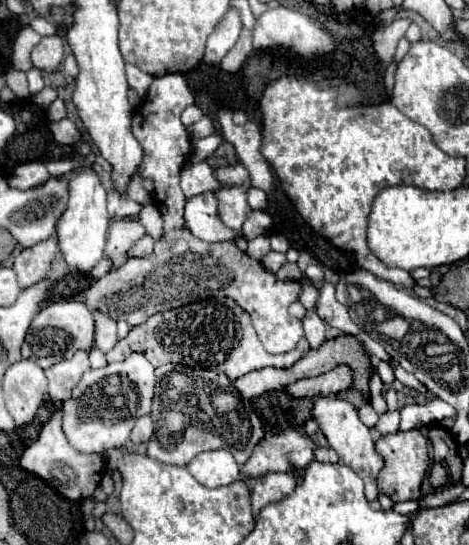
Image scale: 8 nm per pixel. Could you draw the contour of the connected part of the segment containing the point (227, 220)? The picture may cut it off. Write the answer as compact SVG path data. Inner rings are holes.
M236 163L214 169L214 175L220 183L220 189L214 191L218 197L218 215L222 223L240 237L242 223L252 211L248 205L248 189L252 187L248 169L242 163Z

